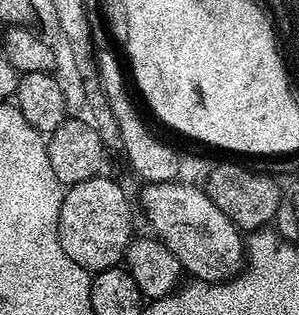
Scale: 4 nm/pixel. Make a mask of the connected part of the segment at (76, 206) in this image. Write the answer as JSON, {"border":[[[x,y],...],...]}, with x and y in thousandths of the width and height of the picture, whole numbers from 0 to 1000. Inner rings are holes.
{"border":[[[338,549],[224,597],[194,689],[194,752],[207,765],[207,790],[221,790],[221,816],[301,867],[391,844],[418,819],[428,775],[448,756],[428,619],[355,559]]]}

